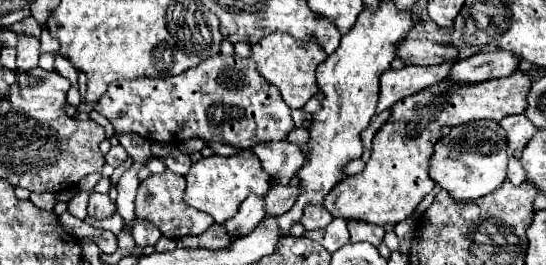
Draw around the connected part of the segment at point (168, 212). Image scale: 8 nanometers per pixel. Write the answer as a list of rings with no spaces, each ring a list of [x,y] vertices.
[[[169,169],[161,175],[151,175],[139,183],[137,199],[135,199],[135,215],[139,219],[147,219],[155,223],[161,229],[161,233],[169,239],[179,239],[185,235],[201,235],[215,221],[211,221],[207,213],[199,213],[197,209],[191,209],[189,205],[185,205],[183,193],[185,193],[185,179],[181,175],[175,175]]]

